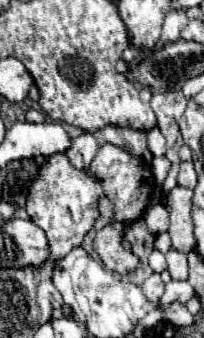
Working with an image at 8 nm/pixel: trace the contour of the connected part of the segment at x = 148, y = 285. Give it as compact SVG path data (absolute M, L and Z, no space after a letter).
M153 273L145 283L143 283L143 293L149 297L149 301L157 301L165 291L165 283L161 281L159 273Z

